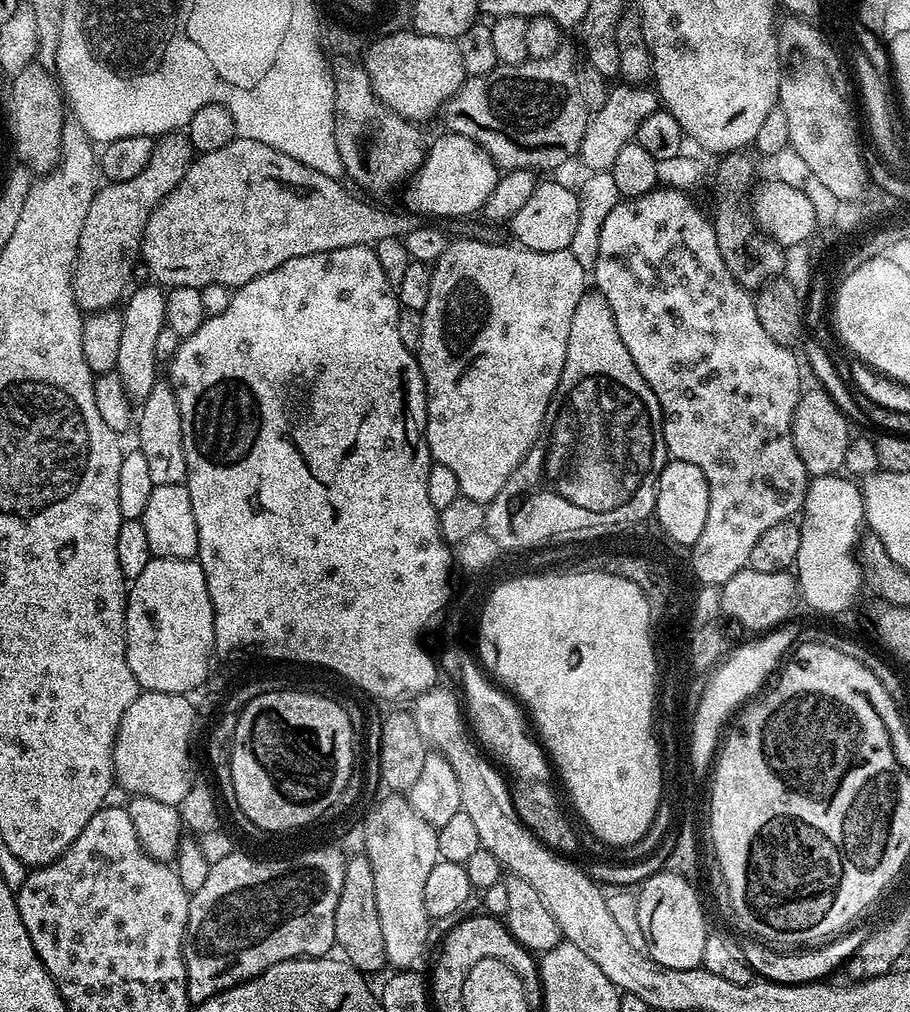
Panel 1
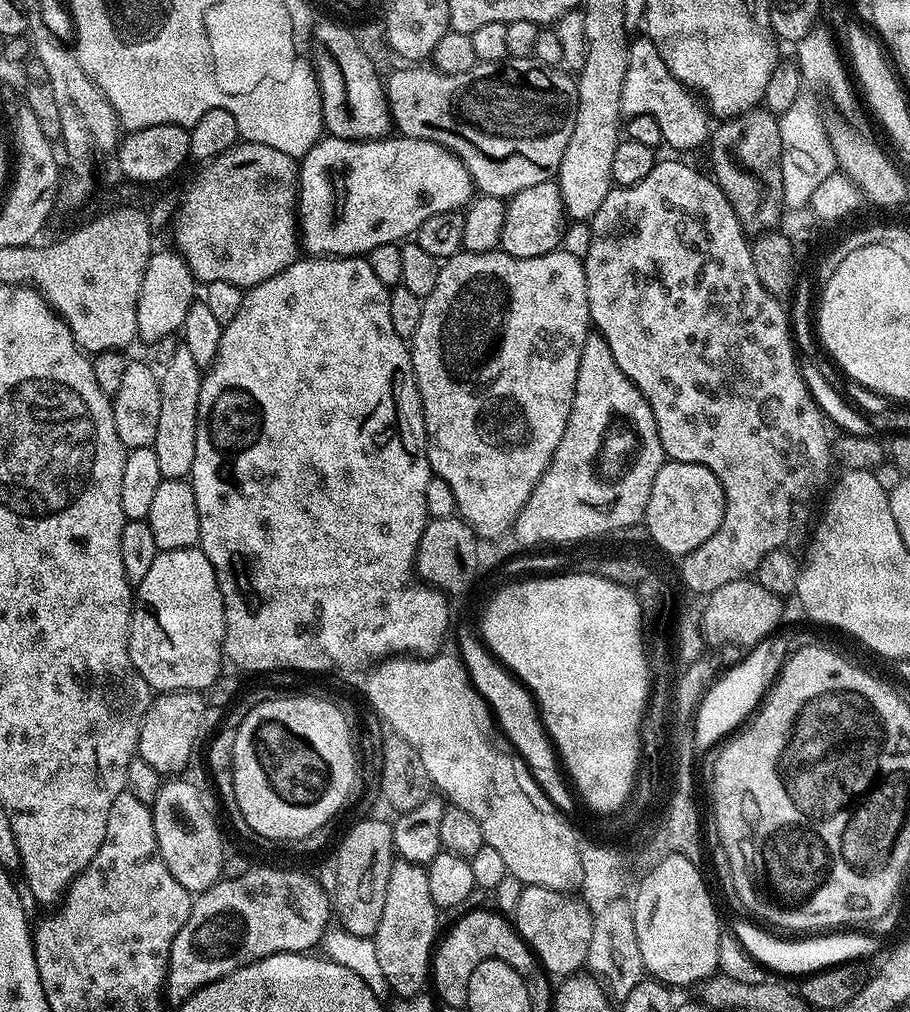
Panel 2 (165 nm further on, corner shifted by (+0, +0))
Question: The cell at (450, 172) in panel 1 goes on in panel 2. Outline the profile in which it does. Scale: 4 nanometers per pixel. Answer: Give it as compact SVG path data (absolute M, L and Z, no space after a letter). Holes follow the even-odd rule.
M328 134L299 161L298 240L308 256L364 256L374 246L407 241L426 218L463 209L473 199L472 176L450 149L409 136L388 139L343 140Z

